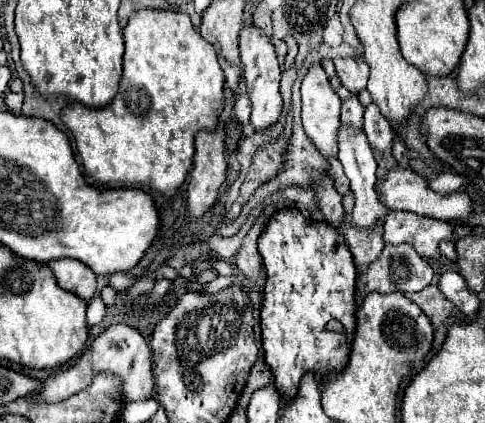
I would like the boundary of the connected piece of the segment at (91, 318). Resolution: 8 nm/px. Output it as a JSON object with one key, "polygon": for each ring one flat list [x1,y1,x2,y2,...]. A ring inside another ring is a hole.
{"polygon":[[96,294,96,296,88,302,88,310,86,310,86,324,88,324,88,326,96,326,96,324,100,324,100,322,102,322,102,318,104,318,104,314,106,314,106,306,104,306,102,298]]}

